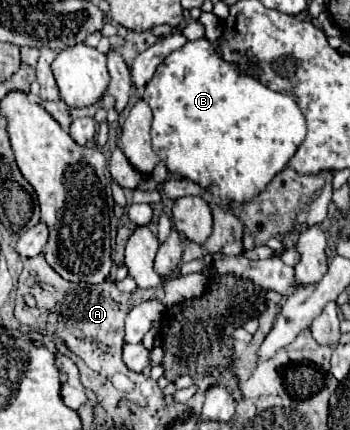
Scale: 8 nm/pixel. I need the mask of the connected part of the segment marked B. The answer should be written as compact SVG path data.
M200 37L188 41L184 47L172 51L156 69L146 85L144 97L154 113L152 121L152 149L172 175L180 175L198 183L210 193L212 201L220 207L230 203L248 203L278 175L306 137L306 119L288 93L272 91L256 77L242 73L236 63L224 61L216 47Z

